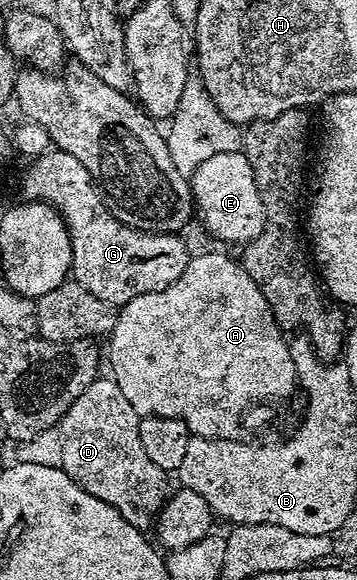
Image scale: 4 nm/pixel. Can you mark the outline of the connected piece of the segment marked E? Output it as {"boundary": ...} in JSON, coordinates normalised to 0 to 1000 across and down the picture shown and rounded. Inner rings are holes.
{"boundary":[[[683,259],[608,264],[535,298],[549,376],[608,412],[630,419],[700,419],[742,393],[742,348],[725,333],[703,278]]]}

